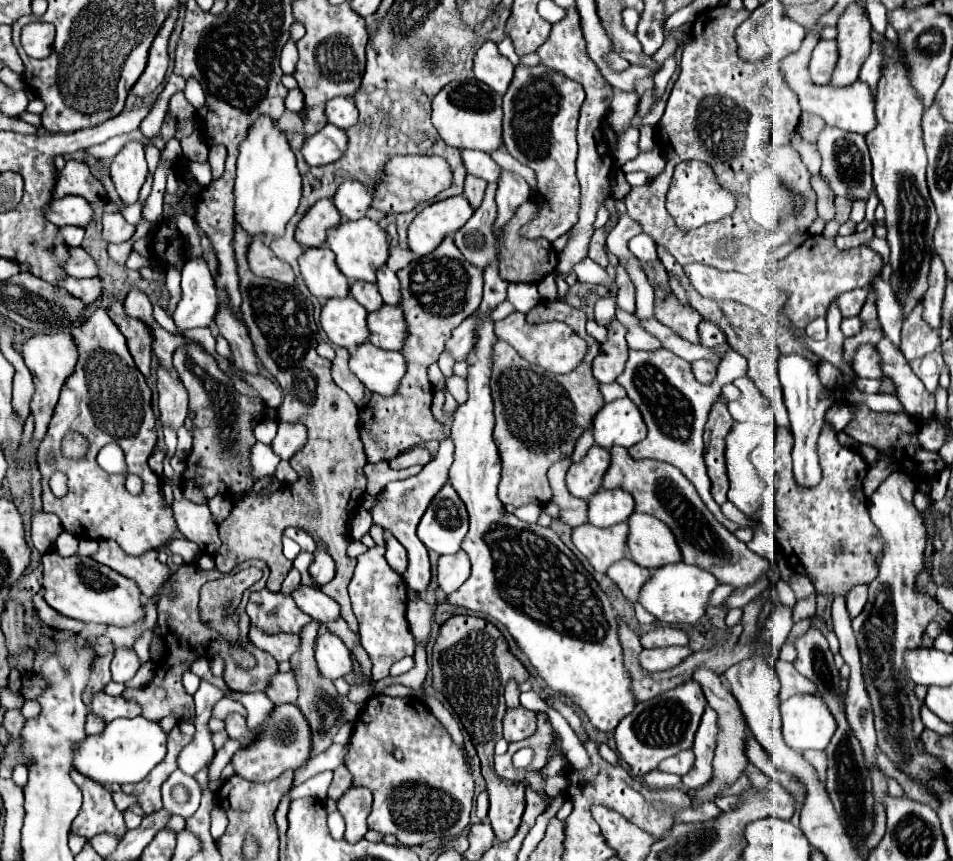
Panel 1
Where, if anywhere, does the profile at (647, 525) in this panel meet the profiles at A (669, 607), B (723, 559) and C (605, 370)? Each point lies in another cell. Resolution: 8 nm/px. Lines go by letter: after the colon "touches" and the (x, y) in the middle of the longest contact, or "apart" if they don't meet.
A: touches (665, 564)
B: touches (667, 525)
C: apart

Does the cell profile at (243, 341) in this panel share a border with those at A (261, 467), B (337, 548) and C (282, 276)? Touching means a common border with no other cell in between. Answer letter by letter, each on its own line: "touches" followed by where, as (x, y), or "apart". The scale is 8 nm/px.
A: apart
B: touches (253, 345)
C: apart

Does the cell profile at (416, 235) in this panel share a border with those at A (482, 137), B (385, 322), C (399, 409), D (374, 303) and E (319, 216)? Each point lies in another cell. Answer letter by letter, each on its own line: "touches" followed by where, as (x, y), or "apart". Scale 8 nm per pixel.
A: apart
B: apart
C: touches (437, 246)
D: apart
E: apart

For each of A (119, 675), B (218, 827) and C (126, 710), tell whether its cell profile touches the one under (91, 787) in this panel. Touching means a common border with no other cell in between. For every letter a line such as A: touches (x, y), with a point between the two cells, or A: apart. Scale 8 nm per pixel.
A: apart
B: apart
C: apart

